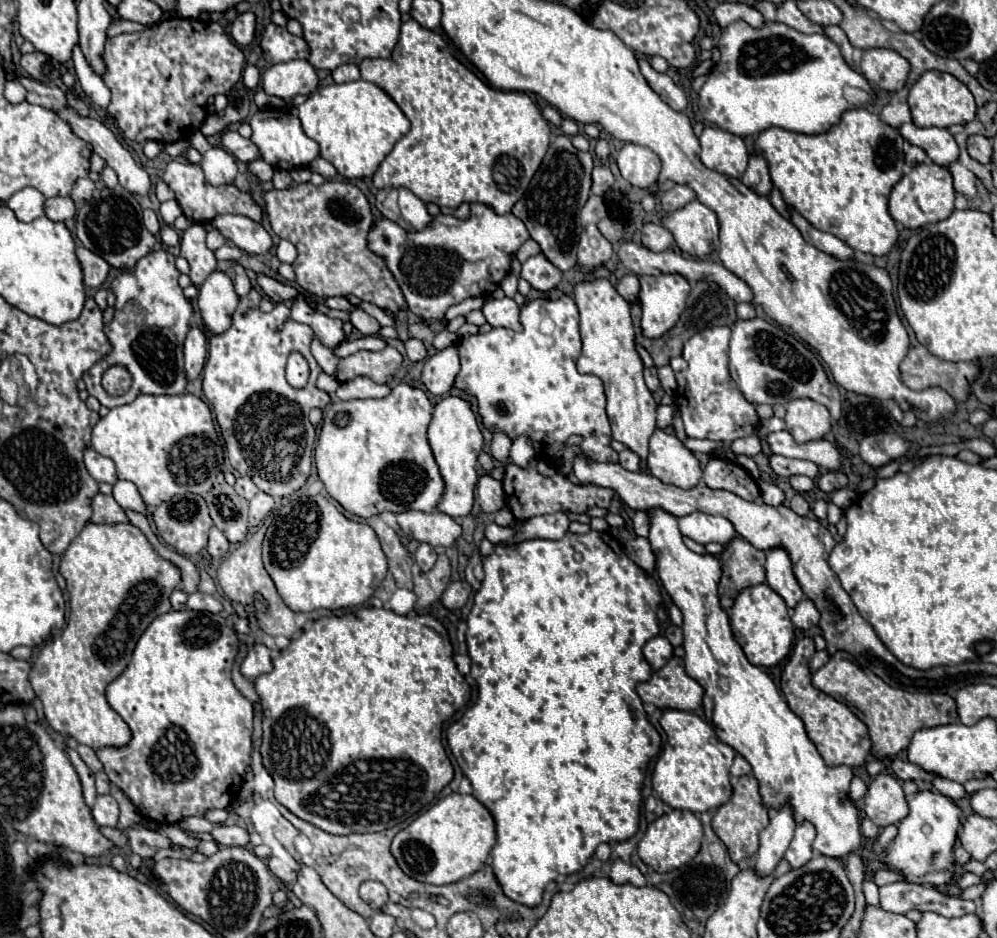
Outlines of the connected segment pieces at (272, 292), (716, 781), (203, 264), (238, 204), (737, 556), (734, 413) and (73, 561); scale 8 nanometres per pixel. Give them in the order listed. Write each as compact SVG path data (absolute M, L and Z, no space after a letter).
M259 275L257 277L257 283L259 283L259 287L263 289L263 293L271 299L271 301L275 301L275 303L287 303L287 301L291 301L291 299L297 299L301 293L297 293L297 289L293 289L291 285L285 285L285 283L279 283L279 281L275 281L275 279L271 279L271 277L265 277L265 275Z
M669 709L659 723L667 733L667 749L663 749L655 763L653 791L673 809L689 809L693 813L717 809L727 803L731 797L729 767L735 757L733 747L719 741L715 729L689 711Z
M193 223L181 239L181 255L189 261L191 265L191 281L199 287L211 271L217 271L217 259L211 249L205 245L205 229L203 225Z
M171 161L165 167L163 173L163 181L173 189L175 199L179 201L185 217L195 219L197 223L207 223L211 221L215 215L223 215L223 213L237 213L237 215L245 215L257 223L261 223L263 219L263 209L255 203L255 199L251 197L251 193L247 191L239 191L235 185L209 185L203 177L203 171L199 165L193 165L189 161Z
M735 537L731 543L725 545L719 561L723 565L719 597L725 609L733 605L733 599L745 587L765 583L765 553L755 549L741 537Z
M727 325L709 327L695 333L683 347L683 359L687 361L685 371L677 371L677 391L675 405L679 407L681 419L685 423L685 433L695 439L713 439L729 445L735 439L755 435L759 427L759 417L755 405L749 403L739 387L731 381L727 367L731 329Z
M87 523L61 557L59 573L67 581L71 615L65 631L43 649L41 647L33 659L29 671L31 687L35 695L41 699L45 719L55 731L67 733L79 743L95 749L107 745L113 747L127 745L131 739L131 731L127 723L107 703L105 687L127 667L139 637L151 625L151 621L171 611L169 597L171 591L177 589L177 585L181 585L181 573L171 561L163 559L147 541L147 537L131 523L119 525Z

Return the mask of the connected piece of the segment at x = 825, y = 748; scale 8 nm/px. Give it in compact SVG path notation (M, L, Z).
M805 637L801 639L791 657L789 657L789 663L785 665L785 671L783 671L783 679L787 683L787 687L791 689L791 709L793 713L805 723L805 729L807 729L807 735L809 739L815 743L817 751L821 753L821 757L825 759L825 763L829 767L833 765L847 765L847 767L861 767L871 751L871 739L869 739L869 733L867 733L867 727L863 721L859 721L851 709L839 701L835 701L831 695L825 695L823 691L819 689L813 689L811 685L811 671L809 671L809 659L811 655L815 653L815 645L813 645L813 639Z

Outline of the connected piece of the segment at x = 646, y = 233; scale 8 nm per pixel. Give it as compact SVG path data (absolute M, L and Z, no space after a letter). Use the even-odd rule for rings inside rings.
M645 223L643 225L643 239L641 243L651 251L665 251L673 245L673 235L669 229L657 223Z

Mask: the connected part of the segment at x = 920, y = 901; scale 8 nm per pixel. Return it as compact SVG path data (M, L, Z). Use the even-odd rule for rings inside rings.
M899 881L879 887L881 909L891 913L907 913L911 909L935 911L943 917L961 917L975 913L973 901L963 901L959 897L949 897L935 887L925 887L909 881Z

